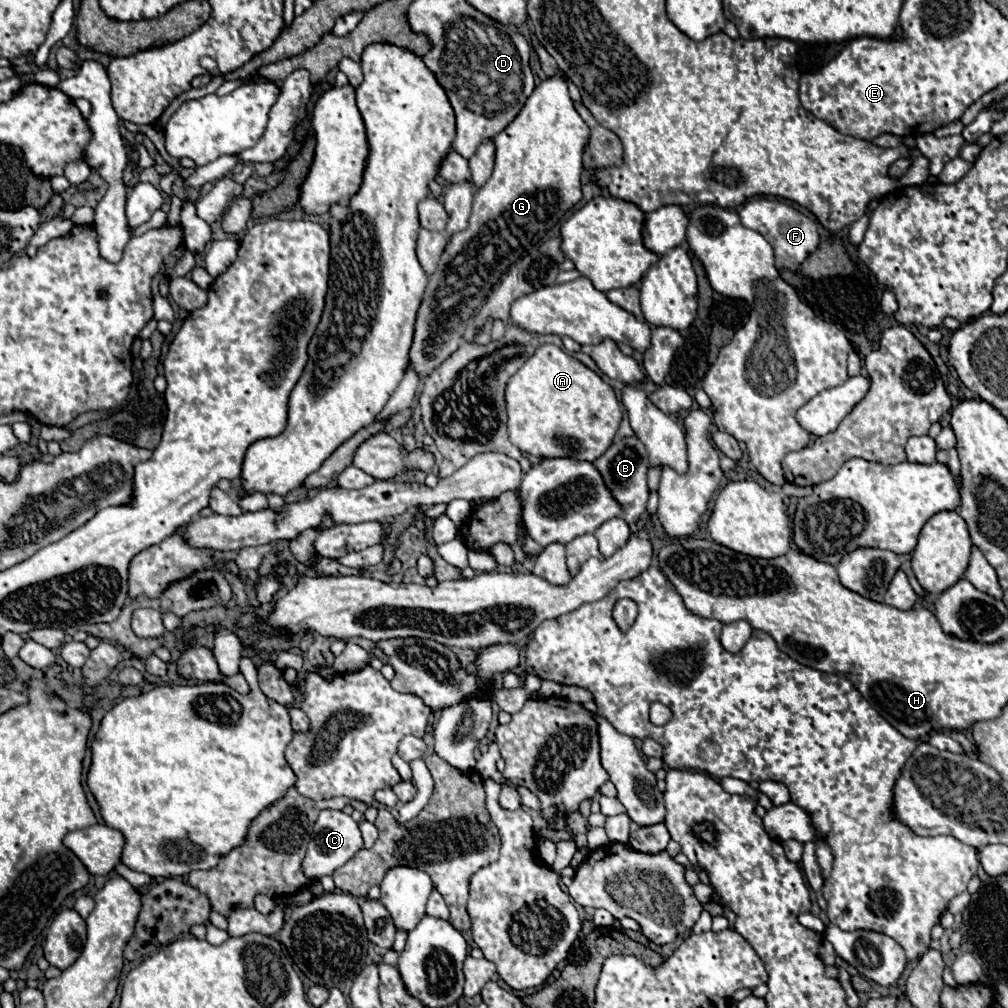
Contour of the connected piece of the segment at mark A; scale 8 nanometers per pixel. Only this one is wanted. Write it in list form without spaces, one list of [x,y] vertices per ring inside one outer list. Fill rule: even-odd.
[[[542,344],[512,376],[506,406],[510,442],[536,458],[594,462],[610,448],[622,422],[622,408],[612,386],[554,344]]]

